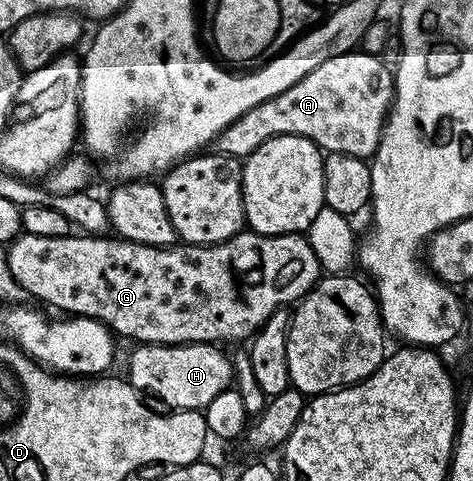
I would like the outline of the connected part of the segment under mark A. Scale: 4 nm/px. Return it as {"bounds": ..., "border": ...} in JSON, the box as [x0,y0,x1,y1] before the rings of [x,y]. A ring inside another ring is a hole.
{"bounds":[215,49,394,161],"border":[[[360,49],[331,57],[331,61],[323,61],[323,65],[311,69],[303,81],[295,81],[291,89],[283,89],[283,93],[263,101],[263,105],[255,105],[255,109],[247,109],[243,117],[231,121],[231,125],[227,125],[227,129],[223,129],[215,140],[216,154],[230,155],[232,159],[241,161],[246,155],[255,153],[255,149],[259,149],[259,145],[271,137],[298,135],[307,137],[322,152],[347,153],[368,160],[381,143],[385,120],[389,118],[393,106],[393,76],[394,72],[381,57],[368,55]]]}

